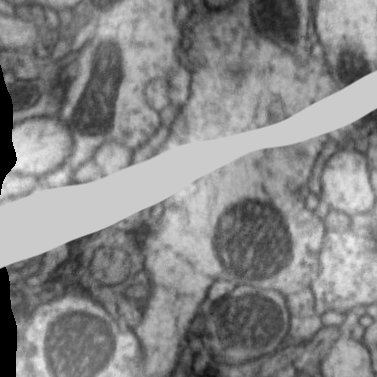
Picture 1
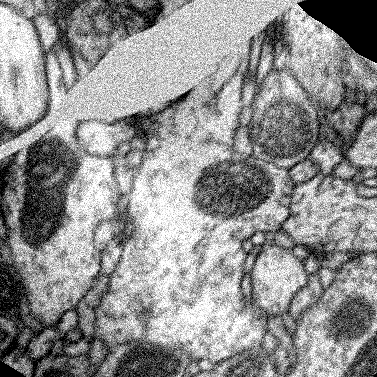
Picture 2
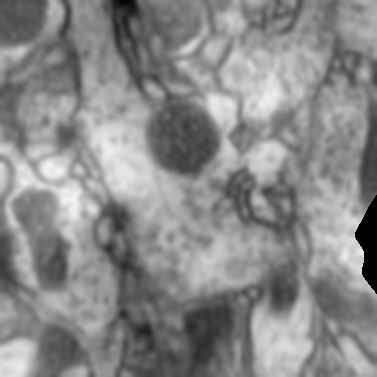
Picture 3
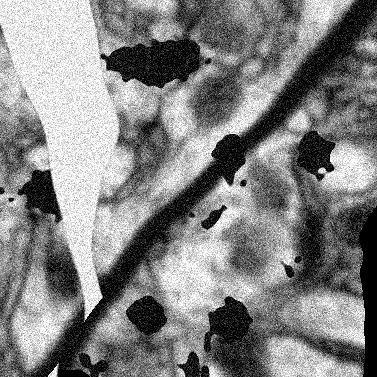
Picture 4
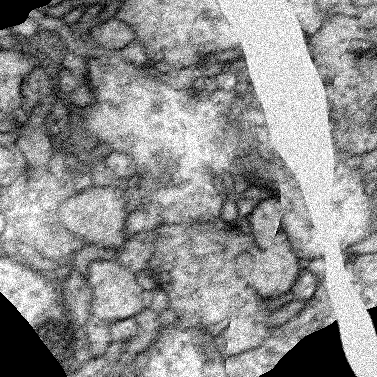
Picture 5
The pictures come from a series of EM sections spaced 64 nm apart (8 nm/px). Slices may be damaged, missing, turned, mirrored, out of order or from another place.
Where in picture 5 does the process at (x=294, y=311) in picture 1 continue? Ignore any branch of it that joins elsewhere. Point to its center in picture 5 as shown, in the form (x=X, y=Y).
(x=147, y=217)

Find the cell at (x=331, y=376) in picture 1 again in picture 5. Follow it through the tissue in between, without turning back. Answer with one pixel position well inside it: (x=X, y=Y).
(x=115, y=287)

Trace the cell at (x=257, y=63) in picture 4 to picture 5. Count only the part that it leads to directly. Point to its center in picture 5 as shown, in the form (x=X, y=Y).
(x=125, y=167)

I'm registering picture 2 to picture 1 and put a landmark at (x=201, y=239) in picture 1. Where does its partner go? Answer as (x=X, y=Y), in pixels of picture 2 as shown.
(x=195, y=164)

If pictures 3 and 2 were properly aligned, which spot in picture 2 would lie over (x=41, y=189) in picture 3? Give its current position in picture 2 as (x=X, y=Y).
(x=66, y=144)

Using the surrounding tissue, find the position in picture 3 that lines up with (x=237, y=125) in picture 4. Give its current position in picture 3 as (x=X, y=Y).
(x=146, y=161)

